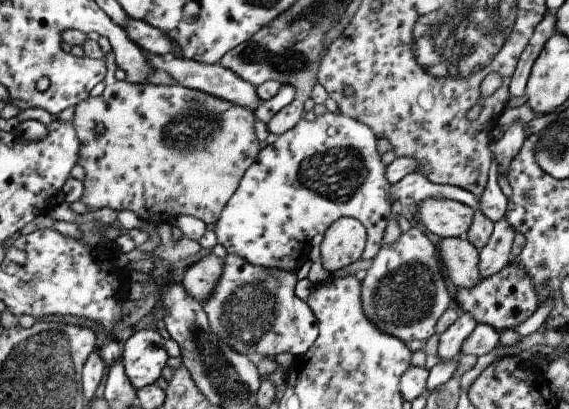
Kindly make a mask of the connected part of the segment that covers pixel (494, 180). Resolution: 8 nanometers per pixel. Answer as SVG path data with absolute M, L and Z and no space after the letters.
M495 154L491 156L491 167L489 168L487 186L485 191L478 197L479 210L489 218L491 222L499 222L505 217L507 211L507 197L501 191L498 184L498 168Z

